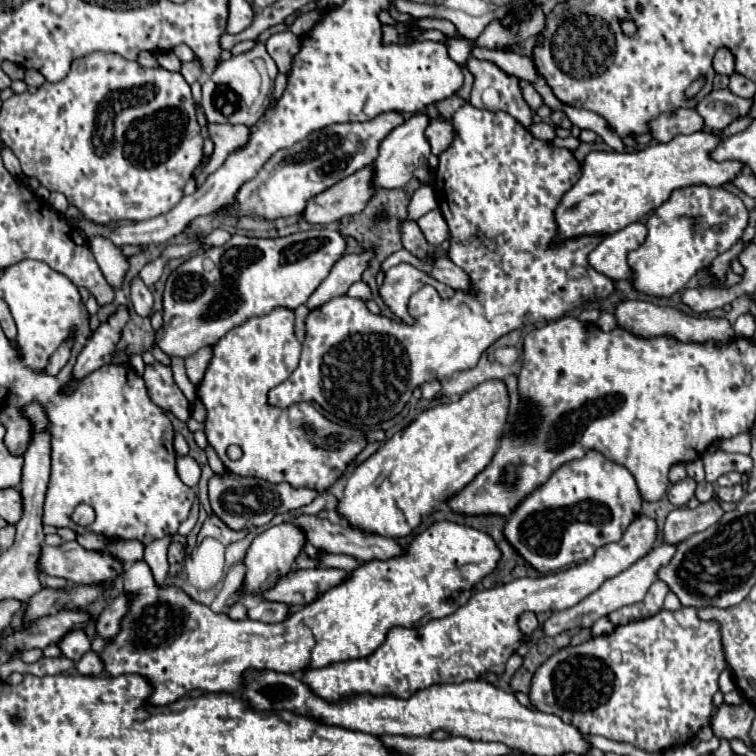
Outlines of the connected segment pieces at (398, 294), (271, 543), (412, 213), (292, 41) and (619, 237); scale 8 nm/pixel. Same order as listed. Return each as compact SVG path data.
M397 264L397 266L389 268L385 272L385 282L383 282L379 294L395 316L399 316L405 324L413 324L413 318L407 312L407 302L409 302L411 294L415 294L425 284L431 284L439 292L441 298L451 298L455 294L451 288L433 280L429 274L417 270L411 264Z
M291 522L271 526L263 534L255 536L255 540L251 542L251 546L245 554L245 560L243 560L245 578L243 578L243 586L241 586L241 596L257 596L259 598L263 592L271 590L279 578L283 578L291 572L295 558L303 550L303 544L305 544L305 534Z
M423 184L411 197L407 210L407 220L419 220L421 216L438 206L437 195L432 186Z
M283 30L277 34L271 34L265 42L267 52L275 60L281 74L289 74L293 66L293 58L301 50L301 38L295 36L291 30Z
M641 222L629 224L623 230L605 236L589 254L589 264L611 280L627 280L631 276L627 254L637 250L645 242L645 236L647 228Z

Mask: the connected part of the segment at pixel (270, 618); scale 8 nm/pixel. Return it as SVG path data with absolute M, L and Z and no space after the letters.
M261 600L257 606L249 608L249 618L259 620L259 622L283 622L291 614L289 604L283 602L271 602L271 600Z

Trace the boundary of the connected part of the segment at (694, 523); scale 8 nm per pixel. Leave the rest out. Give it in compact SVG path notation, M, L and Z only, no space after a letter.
M709 500L709 504L699 504L695 510L677 508L665 520L663 540L665 540L665 544L675 546L675 544L687 540L691 534L703 532L705 528L713 526L721 516L723 516L723 510L713 500Z

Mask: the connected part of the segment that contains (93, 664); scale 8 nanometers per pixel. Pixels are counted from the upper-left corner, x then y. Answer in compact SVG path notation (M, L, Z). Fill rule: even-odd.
M89 650L79 662L77 662L77 672L85 676L101 676L103 674L103 660L99 652Z

